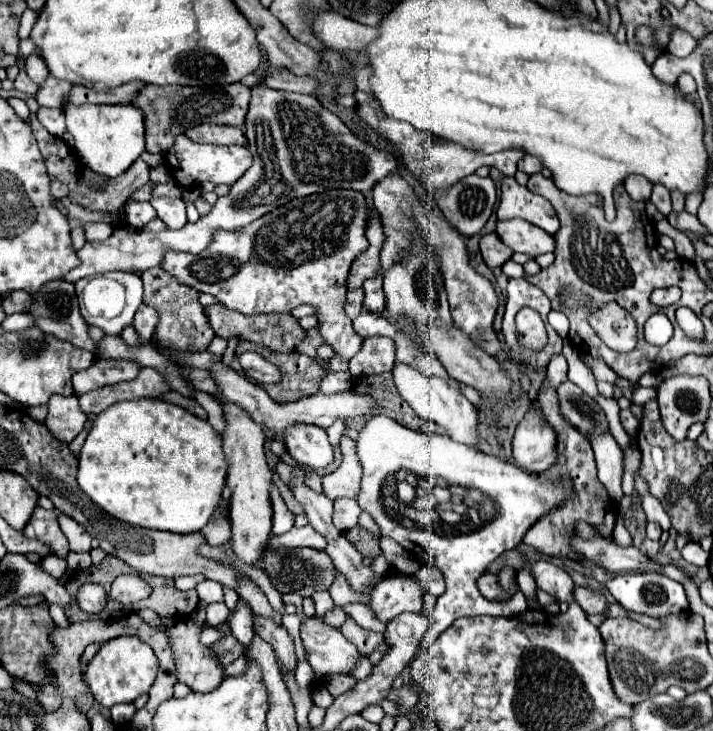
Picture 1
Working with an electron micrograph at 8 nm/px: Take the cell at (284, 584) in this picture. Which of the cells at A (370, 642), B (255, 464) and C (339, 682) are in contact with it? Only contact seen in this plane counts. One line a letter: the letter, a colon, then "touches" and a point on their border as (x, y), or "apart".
A: apart
B: touches (260, 556)
C: apart

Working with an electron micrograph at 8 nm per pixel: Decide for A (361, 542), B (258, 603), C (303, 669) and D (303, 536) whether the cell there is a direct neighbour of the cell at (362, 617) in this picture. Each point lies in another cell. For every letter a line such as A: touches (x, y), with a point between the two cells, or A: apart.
A: apart
B: apart
C: apart
D: apart

